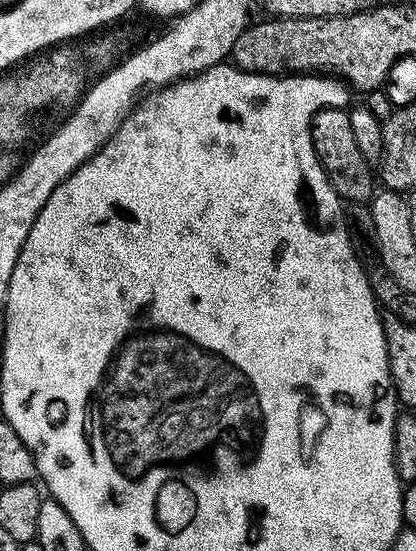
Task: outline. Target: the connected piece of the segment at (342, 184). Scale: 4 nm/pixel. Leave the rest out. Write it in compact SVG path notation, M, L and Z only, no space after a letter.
M321 107L312 117L310 132L316 157L338 198L347 204L369 204L376 194L376 175L372 170L372 164L366 160L364 153L360 153L356 145L349 110L340 107Z

